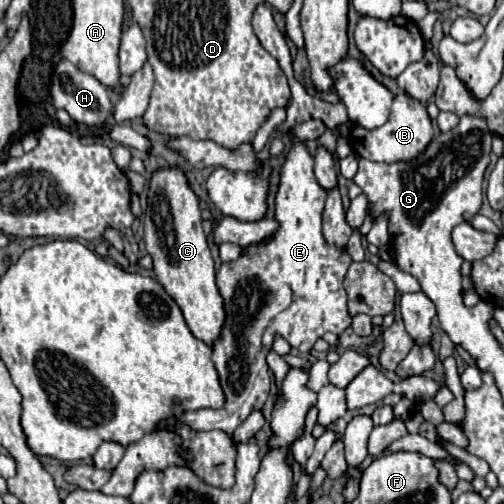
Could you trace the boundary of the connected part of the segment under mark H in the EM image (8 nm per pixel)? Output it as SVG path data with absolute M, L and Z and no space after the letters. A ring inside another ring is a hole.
M68 60L58 62L58 66L54 70L54 76L52 76L50 94L52 94L52 102L54 102L56 108L64 108L72 116L74 122L80 122L80 124L86 124L86 126L104 124L106 118L112 112L112 100L110 100L108 88L102 86L92 74L82 72L80 68L76 68Z

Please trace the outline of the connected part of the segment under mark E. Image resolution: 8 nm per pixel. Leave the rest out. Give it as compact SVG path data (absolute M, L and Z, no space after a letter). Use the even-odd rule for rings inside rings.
M292 138L292 148L282 166L280 186L276 194L276 220L280 222L280 228L272 234L272 240L266 246L252 244L238 260L232 262L232 268L228 268L228 264L222 264L222 268L218 270L218 288L224 298L226 324L222 330L222 338L214 344L212 362L220 376L226 402L220 410L202 408L194 412L184 412L180 422L188 424L192 430L218 428L228 434L234 434L234 430L242 424L242 420L246 420L250 412L260 410L264 406L272 384L268 376L266 354L272 348L276 336L286 338L290 346L298 348L300 352L310 352L314 348L314 342L326 332L342 334L350 326L352 318L346 306L346 290L342 286L342 280L348 266L352 264L352 258L346 250L328 244L322 236L324 192L326 190L316 182L314 176L314 158L300 140Z

